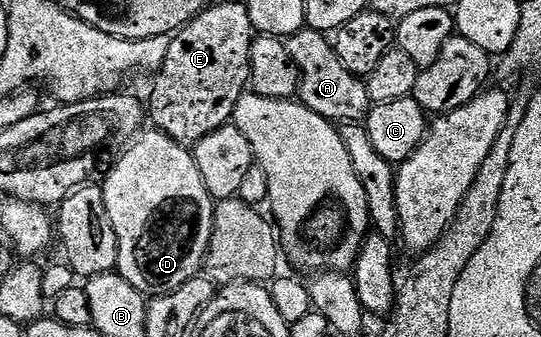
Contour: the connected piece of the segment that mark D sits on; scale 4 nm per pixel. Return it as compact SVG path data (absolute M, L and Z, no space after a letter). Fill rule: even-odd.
M157 131L143 132L131 144L130 148L118 158L118 162L115 163L114 168L106 174L104 180L101 182L101 187L102 194L104 195L104 207L108 207L108 219L112 219L112 227L118 236L118 268L116 272L124 279L128 279L128 283L132 283L132 287L136 287L136 291L145 293L147 298L150 299L163 297L172 291L176 291L180 287L184 287L184 283L188 283L191 279L199 276L203 272L206 264L208 243L212 239L214 206L216 202L210 196L208 187L204 187L204 179L200 179L200 167L196 167L194 154L187 146L176 143L167 133Z

